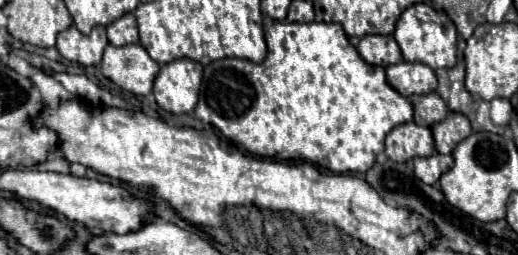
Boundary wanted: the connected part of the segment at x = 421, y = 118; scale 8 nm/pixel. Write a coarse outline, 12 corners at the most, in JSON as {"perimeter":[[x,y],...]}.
{"perimeter":[[434,91],[412,95],[414,123],[430,127],[448,113]]}

